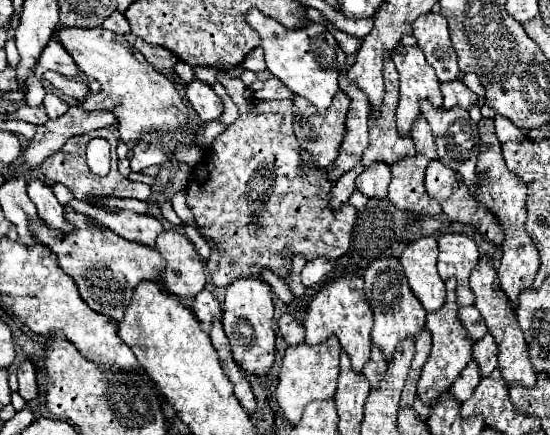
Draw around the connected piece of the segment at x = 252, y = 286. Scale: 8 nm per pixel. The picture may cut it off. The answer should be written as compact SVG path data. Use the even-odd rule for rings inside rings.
M241 279L227 287L223 303L223 329L231 341L237 365L255 377L269 375L275 363L275 331L271 287L261 279Z

